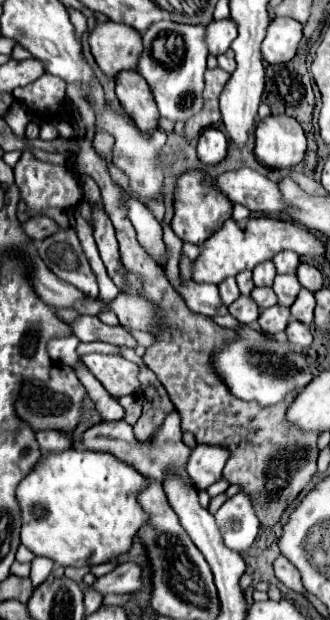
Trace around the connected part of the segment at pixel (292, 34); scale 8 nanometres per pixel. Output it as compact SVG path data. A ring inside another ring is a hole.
M274 18L262 42L262 56L270 64L286 64L294 58L302 40L302 24L292 18Z

